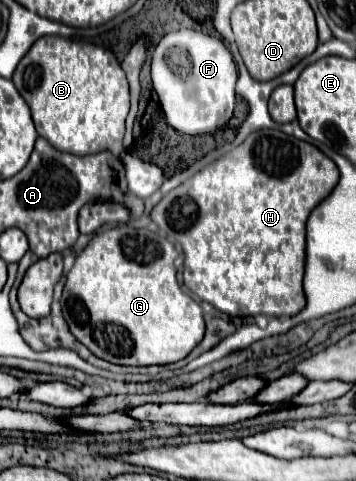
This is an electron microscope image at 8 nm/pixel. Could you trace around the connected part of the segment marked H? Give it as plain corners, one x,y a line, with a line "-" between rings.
258,130
252,132
240,146
236,146
232,152
224,154
222,158
218,158
216,162
208,164
204,170
200,170
198,174
194,174
186,184
182,184
178,190
168,192
158,206
152,210
150,218
154,220
154,224
164,232
174,236
184,250
184,284
190,292
194,292
202,302
210,302
214,304
220,312
228,314
228,316
258,316
258,314
266,314
266,316
292,316
298,314
304,306
306,306
306,298
304,298
304,288
302,288
302,278
304,278
304,262
306,262
306,220
310,216
310,212
334,190
334,186
340,180
340,172
336,168
336,164
324,154
320,152
316,146
302,142
294,136
288,136
280,130

